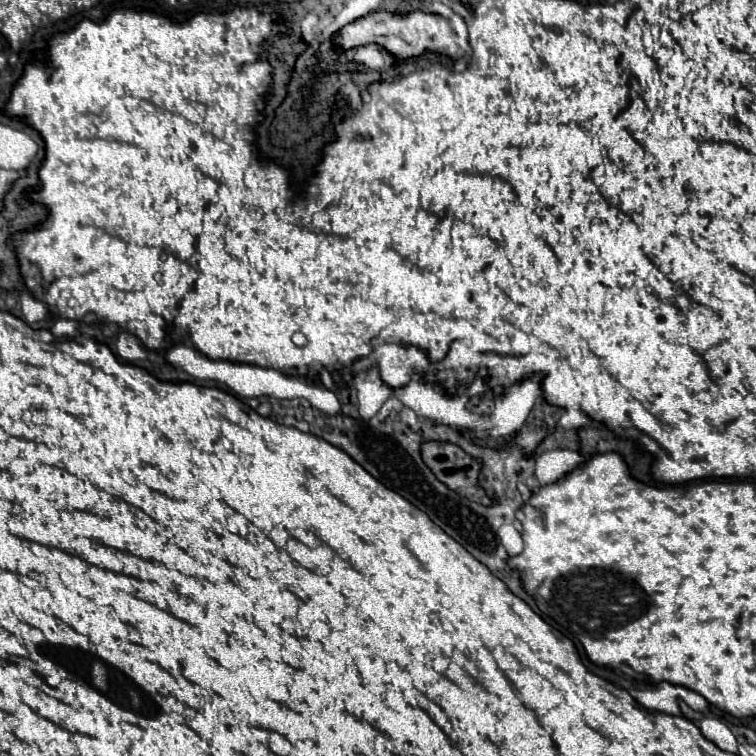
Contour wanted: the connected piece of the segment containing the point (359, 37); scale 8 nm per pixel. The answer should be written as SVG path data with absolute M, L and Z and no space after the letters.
M374 12L366 18L360 18L356 22L346 24L340 34L336 36L336 48L338 50L348 50L354 46L362 44L380 44L388 52L392 52L396 58L408 58L408 56L418 56L424 50L434 50L440 54L446 54L450 58L460 58L464 52L456 44L456 32L450 26L450 20L438 16L438 14L426 14L426 12L410 12L406 16L396 16L390 12Z

